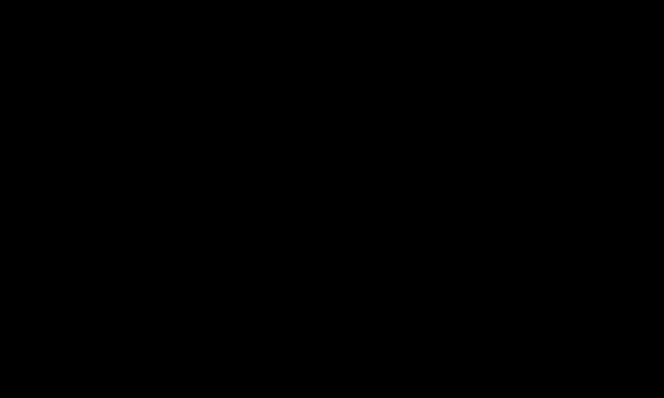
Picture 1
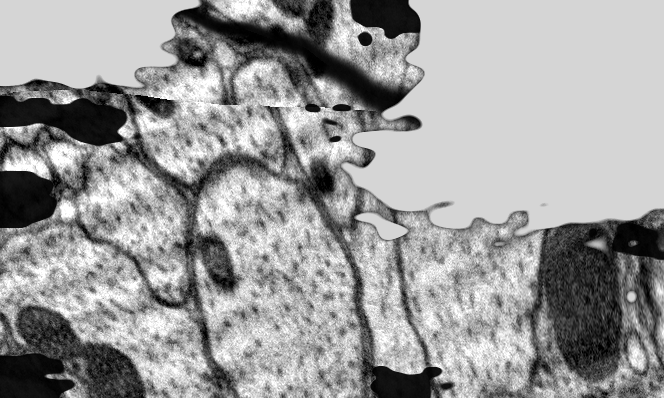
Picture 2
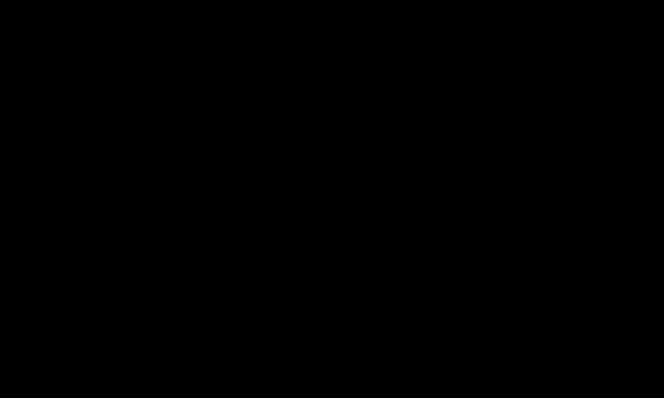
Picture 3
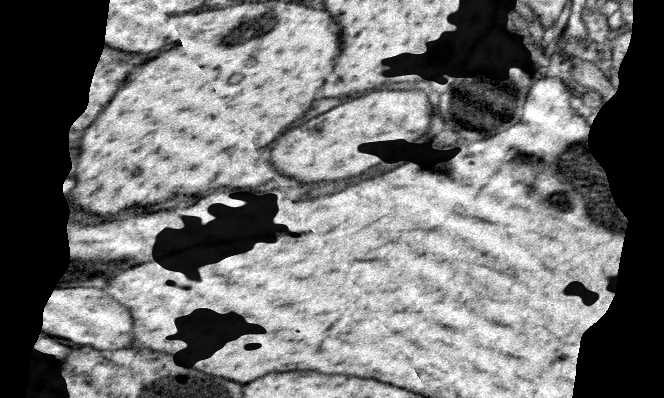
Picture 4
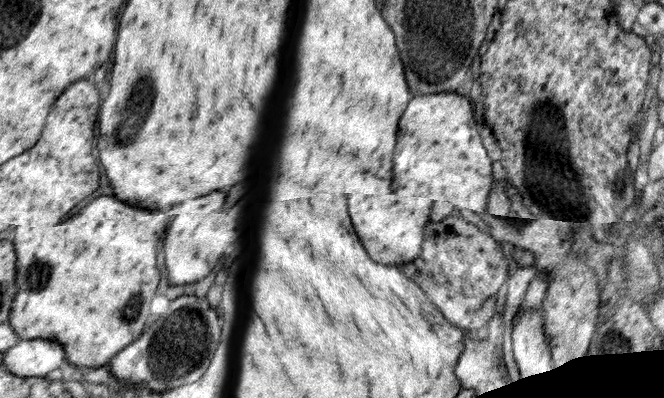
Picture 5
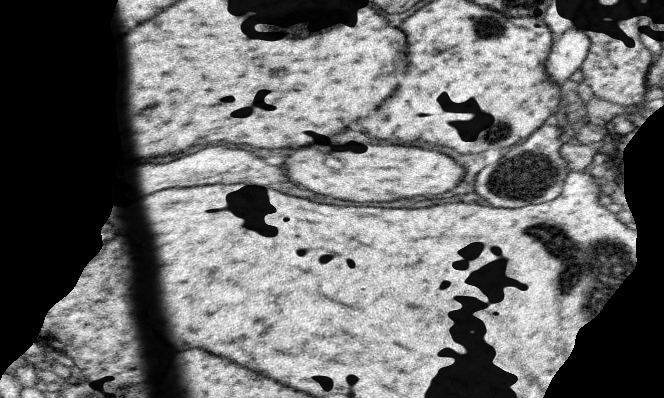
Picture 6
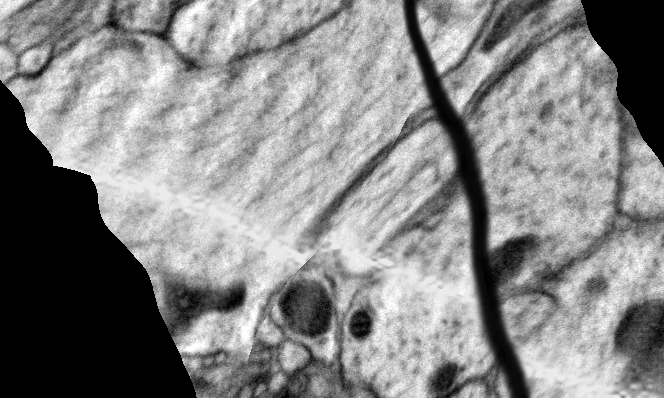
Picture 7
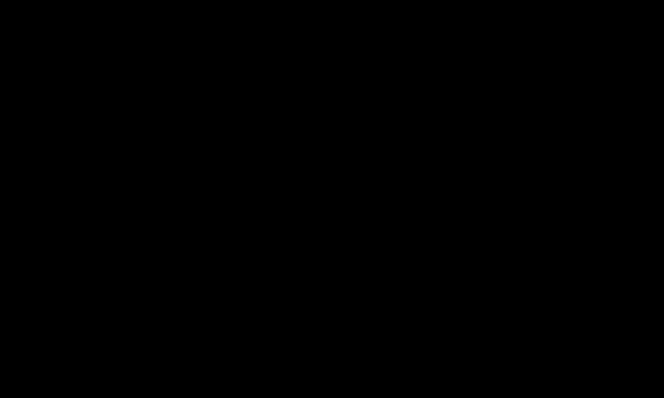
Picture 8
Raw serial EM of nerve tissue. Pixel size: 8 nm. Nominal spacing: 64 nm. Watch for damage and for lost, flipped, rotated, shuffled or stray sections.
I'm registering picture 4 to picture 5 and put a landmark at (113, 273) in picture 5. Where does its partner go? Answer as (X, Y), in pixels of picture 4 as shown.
(404, 39)

